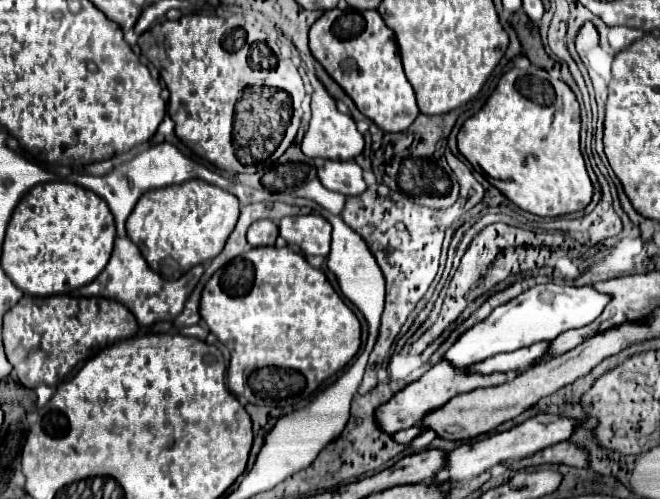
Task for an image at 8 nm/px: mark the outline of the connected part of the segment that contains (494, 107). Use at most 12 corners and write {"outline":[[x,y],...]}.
{"outline":[[506,71],[460,153],[514,205],[592,201],[580,105],[560,77]]}

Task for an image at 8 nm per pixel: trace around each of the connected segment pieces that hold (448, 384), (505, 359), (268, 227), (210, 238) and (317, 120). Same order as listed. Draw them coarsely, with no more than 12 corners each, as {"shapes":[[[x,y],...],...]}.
{"shapes":[[[440,361],[376,411],[382,431],[418,425],[458,393],[502,385]],[[548,343],[498,353],[472,365],[478,373],[522,373],[544,355]],[[270,221],[250,225],[248,243],[252,247],[274,245],[278,225]],[[192,179],[144,193],[126,231],[174,279],[214,259],[236,195]],[[312,77],[312,119],[302,153],[354,159],[364,139]]]}

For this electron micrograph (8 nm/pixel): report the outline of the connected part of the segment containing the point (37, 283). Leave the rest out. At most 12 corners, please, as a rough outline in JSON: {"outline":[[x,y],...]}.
{"outline":[[66,181],[12,213],[2,269],[28,295],[100,275],[116,223]]}

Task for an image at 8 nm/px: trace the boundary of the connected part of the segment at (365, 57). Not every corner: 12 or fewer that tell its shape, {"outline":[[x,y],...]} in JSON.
{"outline":[[330,9],[310,51],[362,115],[398,133],[418,117],[378,11]]}

